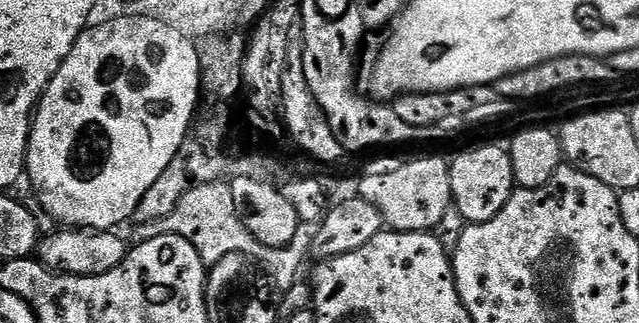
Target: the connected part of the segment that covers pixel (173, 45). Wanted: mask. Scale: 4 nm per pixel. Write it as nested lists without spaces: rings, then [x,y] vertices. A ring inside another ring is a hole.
[[[118,18],[110,23],[103,23],[100,27],[87,27],[76,39],[72,51],[60,63],[60,71],[48,83],[46,90],[42,92],[42,98],[32,114],[30,123],[30,142],[26,148],[25,176],[30,176],[34,189],[38,192],[38,201],[46,208],[50,217],[63,221],[63,226],[73,227],[78,231],[114,231],[125,221],[133,218],[140,199],[144,199],[148,187],[164,175],[164,167],[172,163],[176,151],[180,151],[180,143],[184,143],[187,133],[190,132],[195,120],[196,110],[199,108],[198,95],[200,97],[202,73],[198,62],[197,44],[193,40],[185,38],[173,27],[160,23],[157,18]]]

